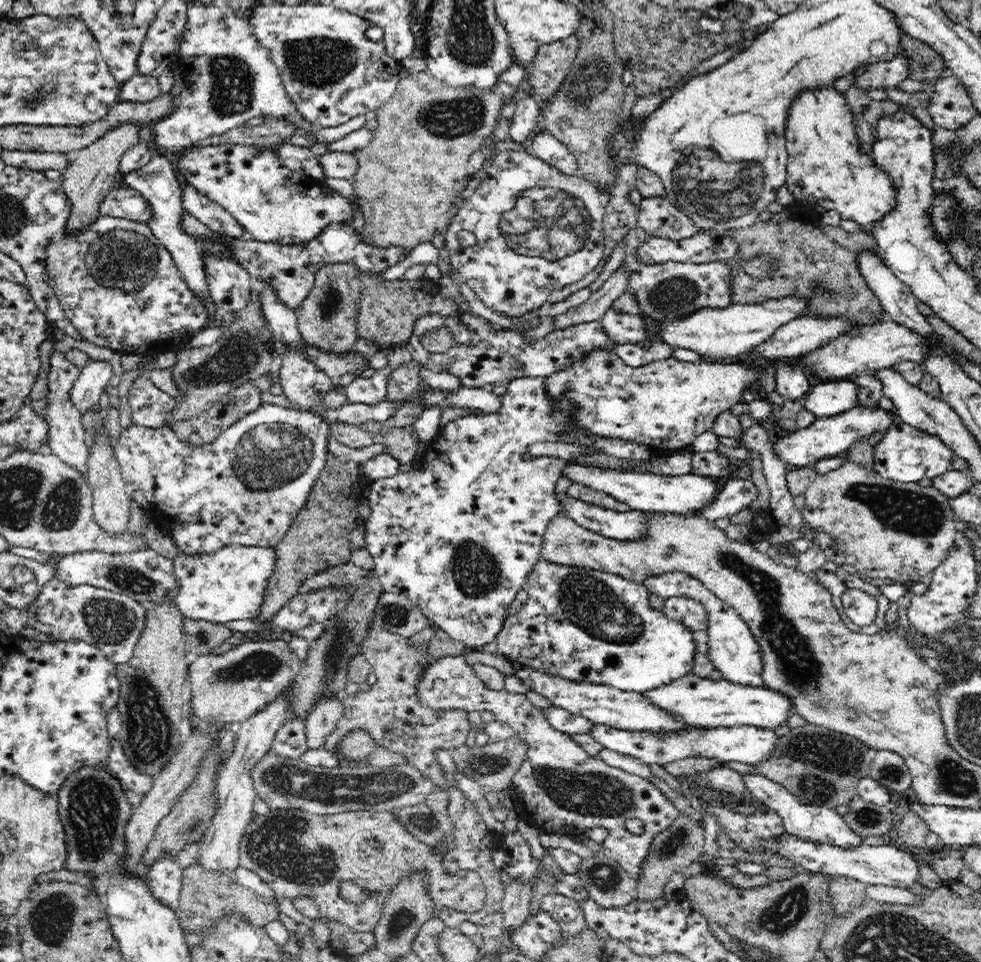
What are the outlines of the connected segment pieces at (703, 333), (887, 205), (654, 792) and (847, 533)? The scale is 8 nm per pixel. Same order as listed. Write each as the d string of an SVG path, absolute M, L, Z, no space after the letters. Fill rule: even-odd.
M792 297L753 305L731 304L720 310L700 311L688 320L683 320L682 323L661 324L659 334L664 343L672 347L694 350L698 354L705 355L710 361L717 358L734 358L745 353L754 344L766 340L778 326L796 319L797 313L800 313L804 306L800 299L792 299Z
M834 88L803 92L802 98L796 100L796 104L791 108L785 137L787 138L786 182L796 200L838 212L843 220L852 220L870 231L888 220L888 216L895 214L900 204L899 190L896 189L896 184L888 175L888 171L878 166L873 156L862 150L853 114L844 94Z
M466 656L442 657L424 675L422 684L419 684L420 693L423 694L423 704L431 708L454 709L460 708L466 711L488 711L496 718L496 721L506 723L512 728L520 739L524 739L529 746L527 759L513 774L510 791L517 805L520 817L535 826L546 824L546 828L562 826L564 836L582 835L585 830L594 826L607 828L609 837L603 842L601 853L618 863L636 882L643 882L644 869L647 866L647 858L651 851L653 838L664 832L671 824L676 822L681 812L673 803L666 799L658 788L650 781L630 774L621 768L614 768L604 762L599 756L594 756L587 751L572 735L552 727L546 714L548 712L538 706L534 706L526 694L512 694L506 690L489 690L475 675L473 666ZM628 818L638 818L642 821L644 832L632 834L624 826Z
M848 463L828 474L818 474L802 494L805 506L801 515L804 522L810 528L831 536L837 548L842 550L845 563L864 573L867 580L892 580L911 585L924 576L931 576L935 568L944 565L960 535L951 497L934 486L897 483L884 478L876 470L868 471L860 465Z

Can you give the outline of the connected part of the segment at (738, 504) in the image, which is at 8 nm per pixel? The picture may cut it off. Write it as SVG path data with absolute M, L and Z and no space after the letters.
M728 479L722 482L715 503L712 503L702 515L710 520L731 517L734 513L742 512L754 505L757 498L758 488L751 479Z

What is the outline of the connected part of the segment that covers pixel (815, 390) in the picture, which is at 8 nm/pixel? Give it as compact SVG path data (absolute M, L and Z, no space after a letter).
M854 379L813 383L805 407L818 417L836 416L859 405L858 393Z

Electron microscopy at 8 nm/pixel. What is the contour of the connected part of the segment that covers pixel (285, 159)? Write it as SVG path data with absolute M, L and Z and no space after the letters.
M279 144L279 159L284 166L304 178L316 179L320 182L326 180L323 164L308 147Z

